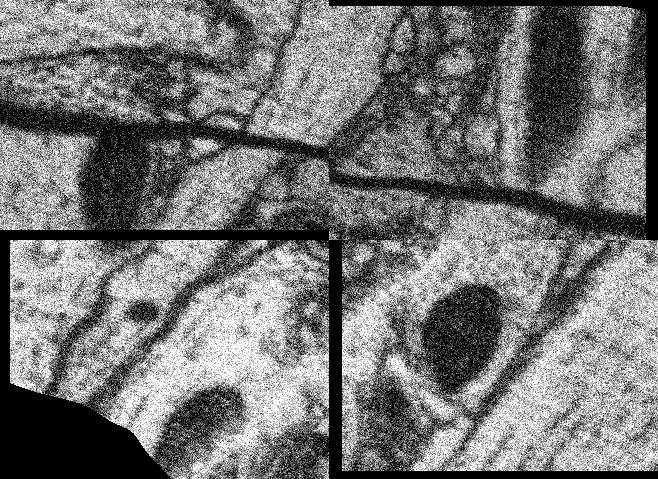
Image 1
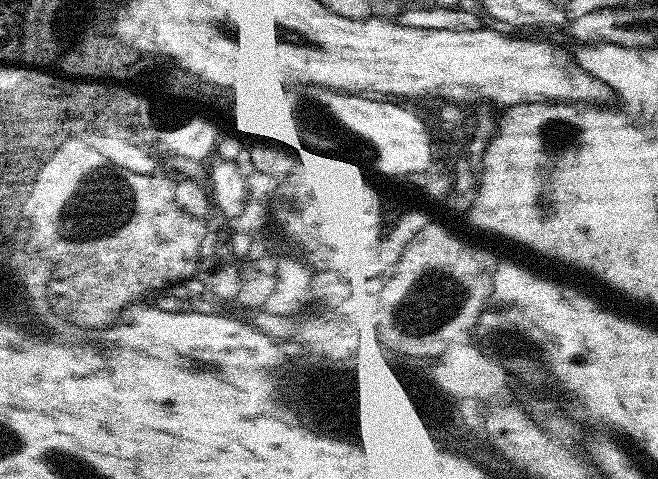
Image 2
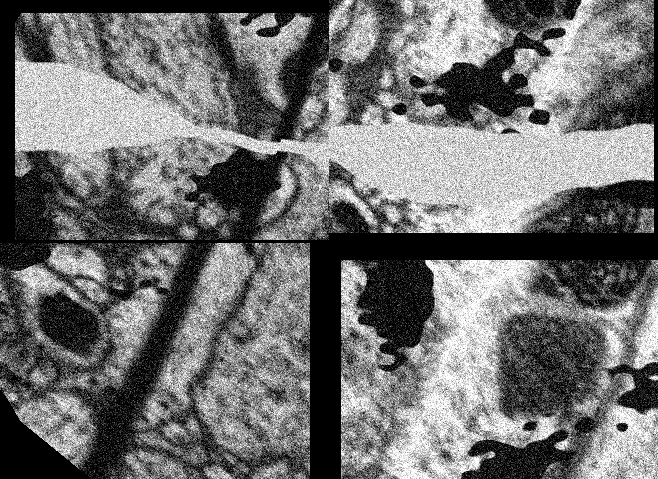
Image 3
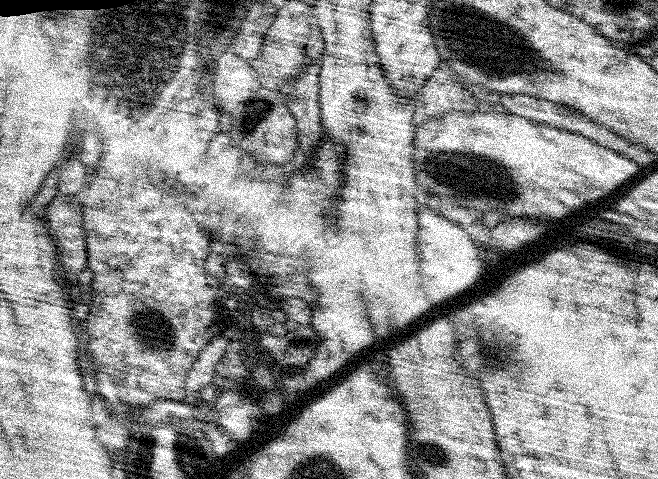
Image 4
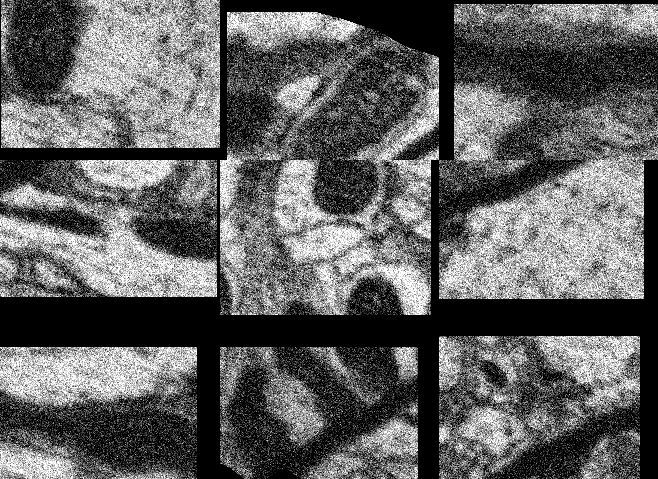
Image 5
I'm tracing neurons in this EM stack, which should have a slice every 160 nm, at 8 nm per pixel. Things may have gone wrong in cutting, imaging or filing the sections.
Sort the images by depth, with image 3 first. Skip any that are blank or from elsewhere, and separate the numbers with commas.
3, 1, 4, 5, 2

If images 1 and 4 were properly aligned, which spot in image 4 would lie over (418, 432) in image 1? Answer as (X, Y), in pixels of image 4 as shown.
(156, 465)

